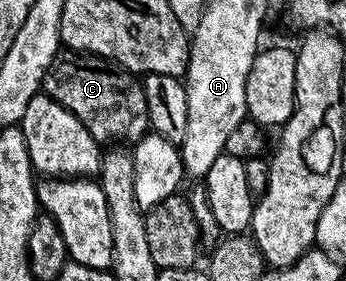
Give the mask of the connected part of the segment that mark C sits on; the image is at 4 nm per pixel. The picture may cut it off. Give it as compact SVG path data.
M72 50L58 51L45 76L43 92L71 110L71 114L87 126L87 134L102 146L125 142L121 140L136 142L150 131L144 83L134 73L126 72L100 56L78 54Z

